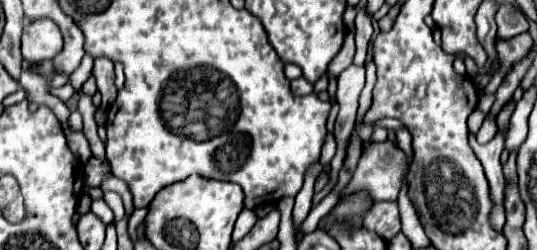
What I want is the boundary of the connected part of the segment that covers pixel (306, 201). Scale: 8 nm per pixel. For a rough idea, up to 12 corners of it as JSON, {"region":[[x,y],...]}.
{"region":[[322,166],[306,178],[294,204],[294,230],[302,226],[314,196],[314,180]]}

